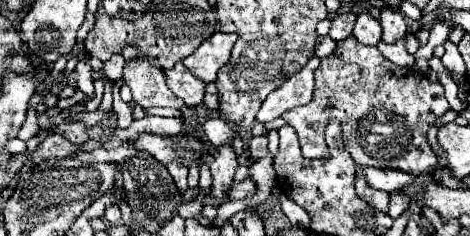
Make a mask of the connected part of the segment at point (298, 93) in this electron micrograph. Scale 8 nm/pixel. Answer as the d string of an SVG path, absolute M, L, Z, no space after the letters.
M314 55L296 75L286 79L282 87L272 91L266 101L262 103L256 119L258 121L272 121L280 117L284 111L290 111L292 107L306 105L312 101L312 91L314 91L314 73L320 67L320 59Z

